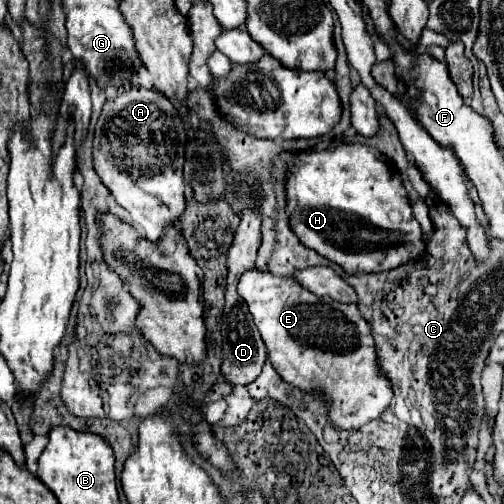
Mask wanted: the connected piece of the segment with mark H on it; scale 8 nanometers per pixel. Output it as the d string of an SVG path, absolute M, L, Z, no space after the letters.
M341 144L321 152L299 152L289 166L285 192L291 228L299 240L351 274L389 272L391 268L423 258L425 240L421 226L413 216L409 194L401 176L385 162L377 148L365 144Z

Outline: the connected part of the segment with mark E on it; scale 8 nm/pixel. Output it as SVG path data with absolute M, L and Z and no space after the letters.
M313 266L299 270L293 280L249 270L241 276L237 292L249 306L273 368L285 382L317 394L327 404L333 426L359 430L363 424L381 418L391 404L391 382L379 368L371 326L357 308L359 296L339 274L327 266Z

